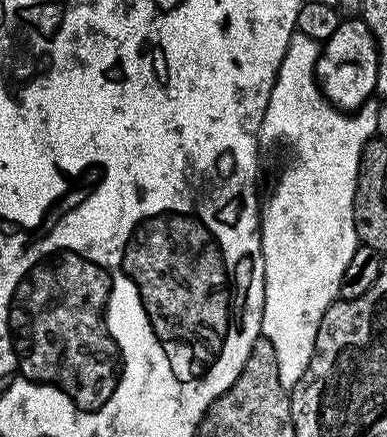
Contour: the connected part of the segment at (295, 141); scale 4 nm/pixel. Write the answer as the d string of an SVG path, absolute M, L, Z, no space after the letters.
M298 31L292 34L292 41L288 44L286 55L276 72L276 85L270 91L270 103L266 107L266 115L260 124L259 138L265 146L272 145L275 141L285 141L292 148L292 162L289 163L288 170L281 175L280 182L277 183L276 190L272 193L272 198L263 206L259 231L260 246L264 252L264 310L260 332L270 343L274 343L274 352L278 359L278 379L282 387L289 391L300 382L302 375L306 375L306 367L310 367L310 359L314 355L314 343L318 335L318 327L322 323L322 315L326 315L332 302L339 298L343 275L358 246L354 231L354 191L356 190L356 176L360 170L362 136L360 137L358 130L352 129L352 121L348 118L351 116L347 112L337 109L335 105L330 105L322 99L320 87L316 83L316 64L321 52L321 42L310 39L310 35L302 35Z

